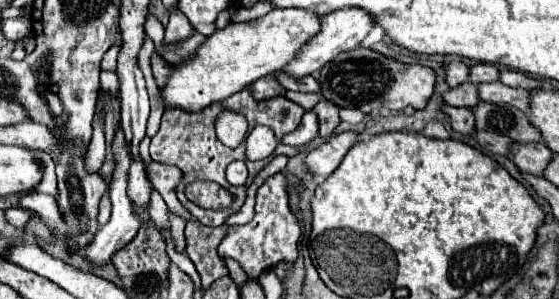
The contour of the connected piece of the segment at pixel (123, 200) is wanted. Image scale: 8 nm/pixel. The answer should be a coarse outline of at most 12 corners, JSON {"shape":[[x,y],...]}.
{"shape":[[118,124],[112,138],[116,166],[108,184],[112,216],[84,252],[106,264],[140,228],[128,198],[132,154]]}

